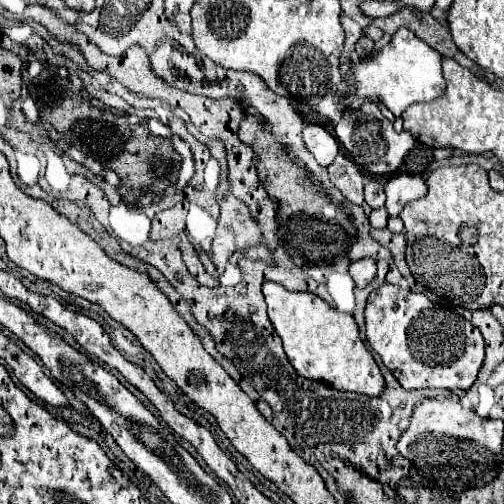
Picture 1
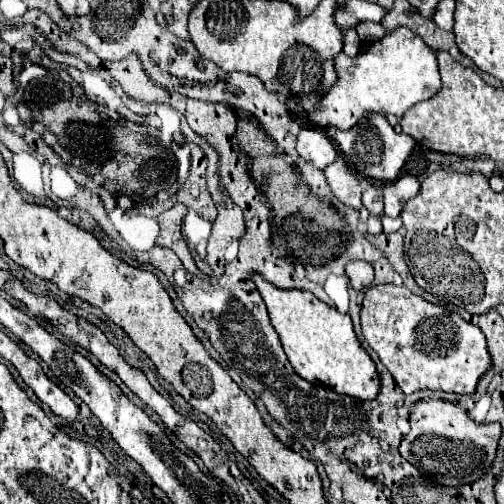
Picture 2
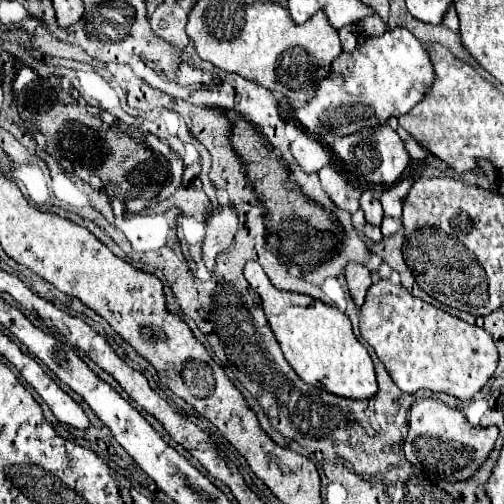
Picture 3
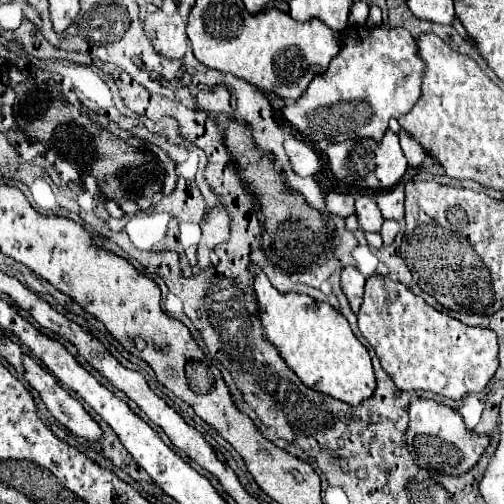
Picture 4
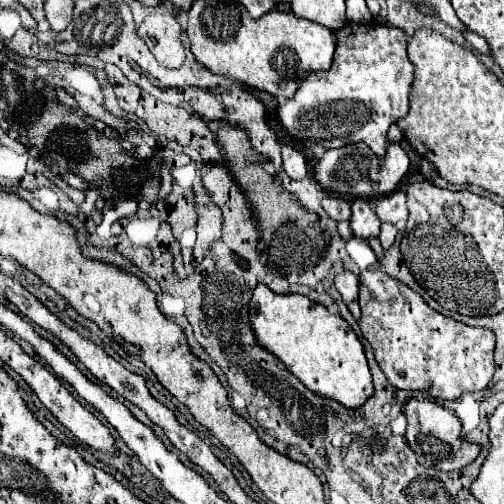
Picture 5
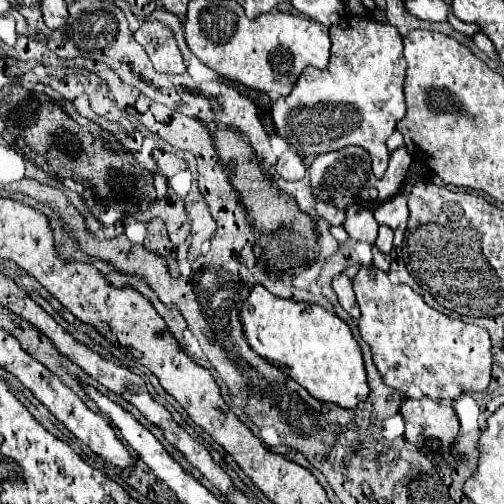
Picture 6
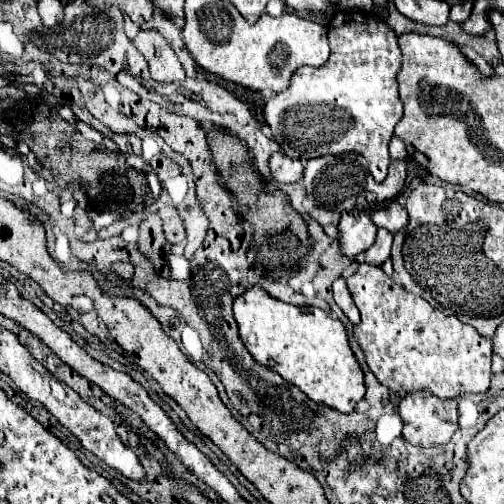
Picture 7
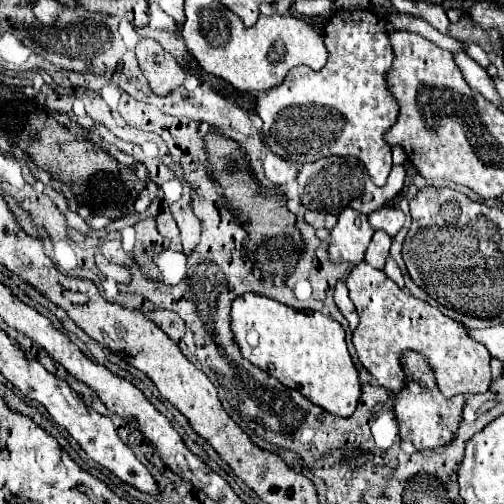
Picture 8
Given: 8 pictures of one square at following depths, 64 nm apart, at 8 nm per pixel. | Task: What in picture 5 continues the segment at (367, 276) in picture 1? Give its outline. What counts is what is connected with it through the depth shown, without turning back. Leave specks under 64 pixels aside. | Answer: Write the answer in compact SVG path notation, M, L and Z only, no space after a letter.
M342 270L340 274L336 274L334 278L334 286L342 296L342 302L348 306L348 310L352 312L352 316L358 320L360 318L360 306L358 306L358 276Z

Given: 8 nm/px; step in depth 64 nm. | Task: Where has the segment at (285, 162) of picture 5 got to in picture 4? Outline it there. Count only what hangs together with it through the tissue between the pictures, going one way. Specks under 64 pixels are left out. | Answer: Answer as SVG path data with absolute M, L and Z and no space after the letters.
M296 138L286 140L284 150L286 150L286 156L290 160L292 170L298 176L314 176L322 168L320 154L310 144L306 144L302 140L296 140Z

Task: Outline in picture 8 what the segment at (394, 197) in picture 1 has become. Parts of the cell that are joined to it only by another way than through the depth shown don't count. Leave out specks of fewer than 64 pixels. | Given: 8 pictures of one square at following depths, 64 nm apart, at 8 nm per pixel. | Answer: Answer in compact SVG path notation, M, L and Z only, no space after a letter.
M384 206L368 216L368 222L374 230L384 230L388 236L396 236L404 226L404 212L396 206Z

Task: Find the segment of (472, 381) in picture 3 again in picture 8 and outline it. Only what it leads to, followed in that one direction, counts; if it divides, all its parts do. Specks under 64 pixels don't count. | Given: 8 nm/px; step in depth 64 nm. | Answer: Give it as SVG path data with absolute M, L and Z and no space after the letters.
M366 262L352 268L346 286L360 316L360 324L352 336L358 360L378 380L380 386L396 394L404 386L400 352L418 350L428 356L436 372L438 388L446 398L466 392L482 394L490 388L490 354L484 344L466 334L466 326L444 316L428 302L406 294L396 282L388 280L382 270L376 270Z

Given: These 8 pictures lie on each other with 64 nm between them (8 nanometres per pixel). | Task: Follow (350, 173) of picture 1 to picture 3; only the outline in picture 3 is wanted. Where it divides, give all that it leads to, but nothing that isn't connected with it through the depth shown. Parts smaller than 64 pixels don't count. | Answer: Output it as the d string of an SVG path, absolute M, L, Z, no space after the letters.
M328 164L326 168L322 168L318 172L322 190L330 196L330 200L334 202L334 206L338 206L340 210L346 210L350 214L354 214L360 206L358 206L358 198L360 198L360 190L354 188L340 172L340 168L336 164Z

